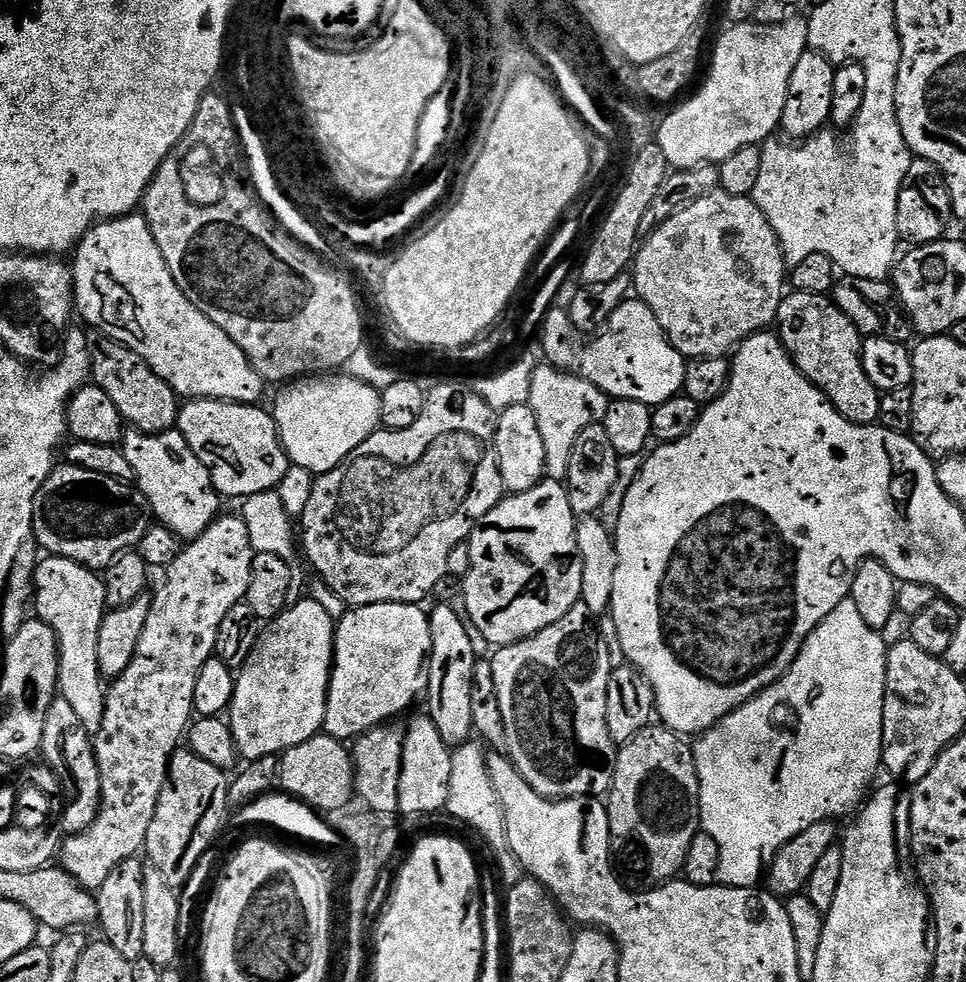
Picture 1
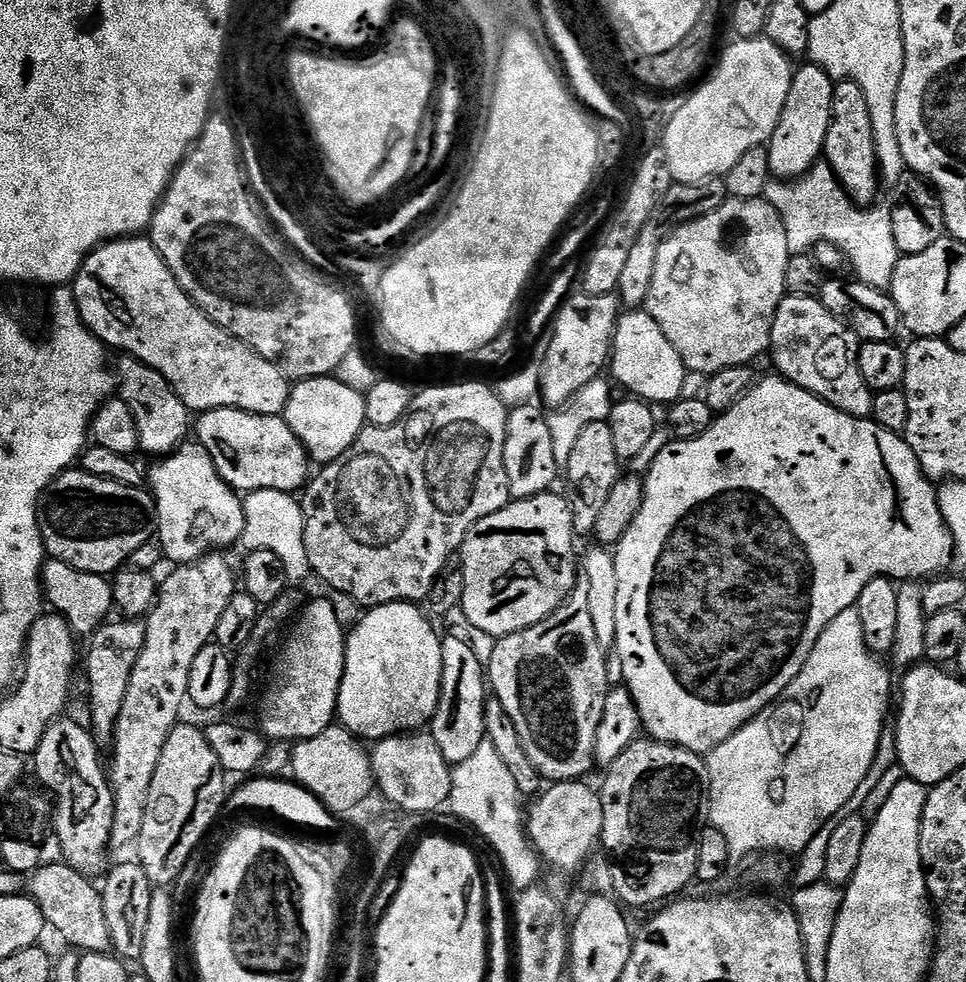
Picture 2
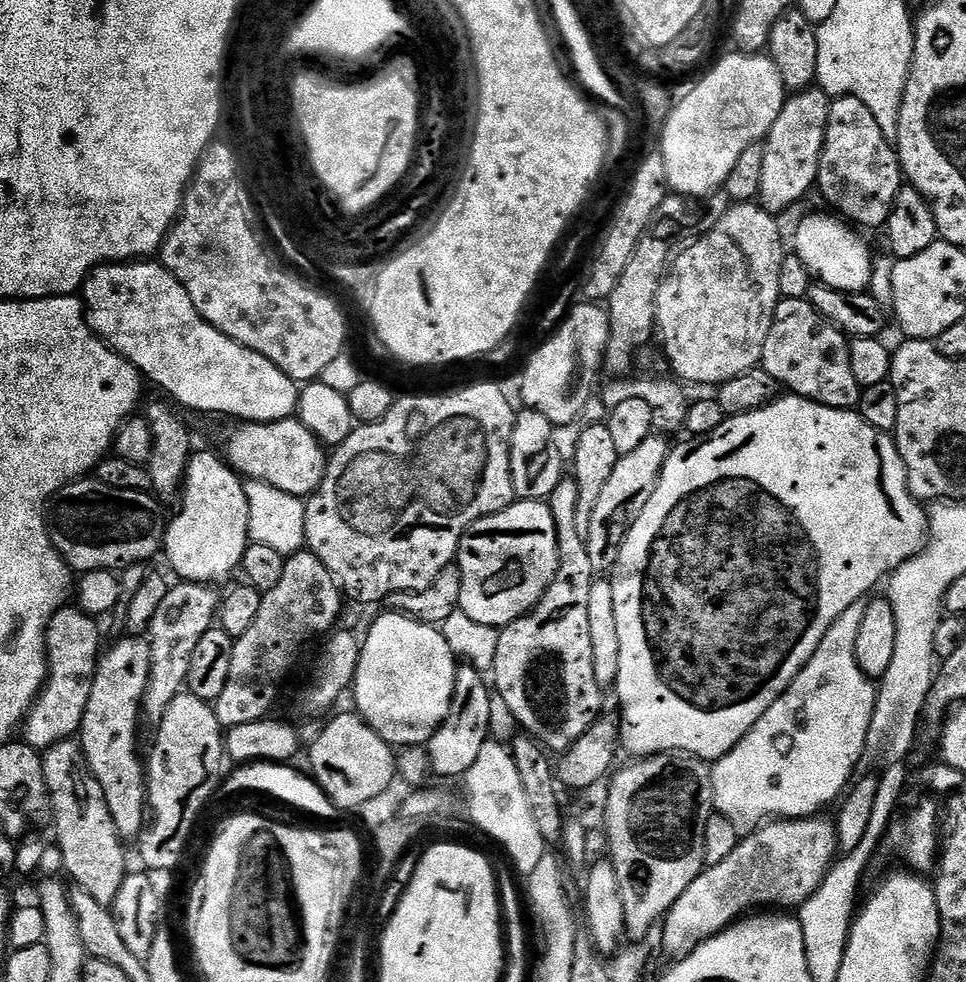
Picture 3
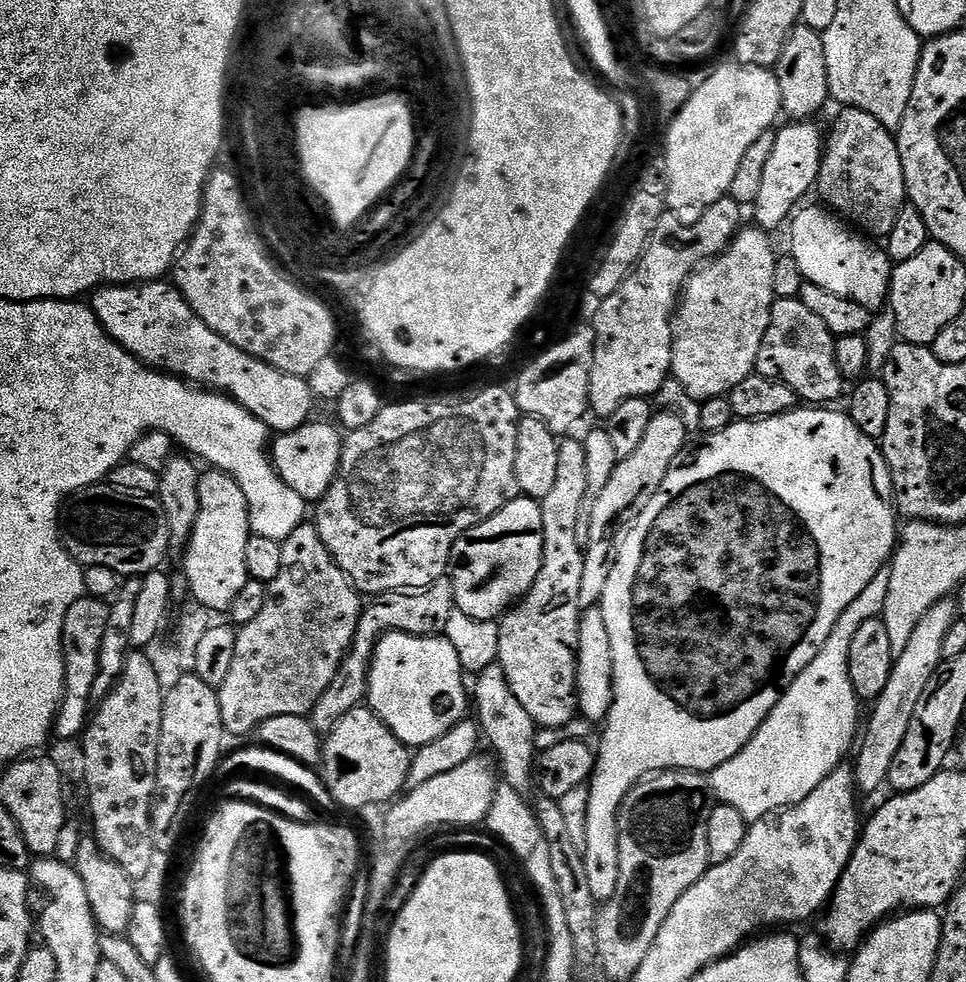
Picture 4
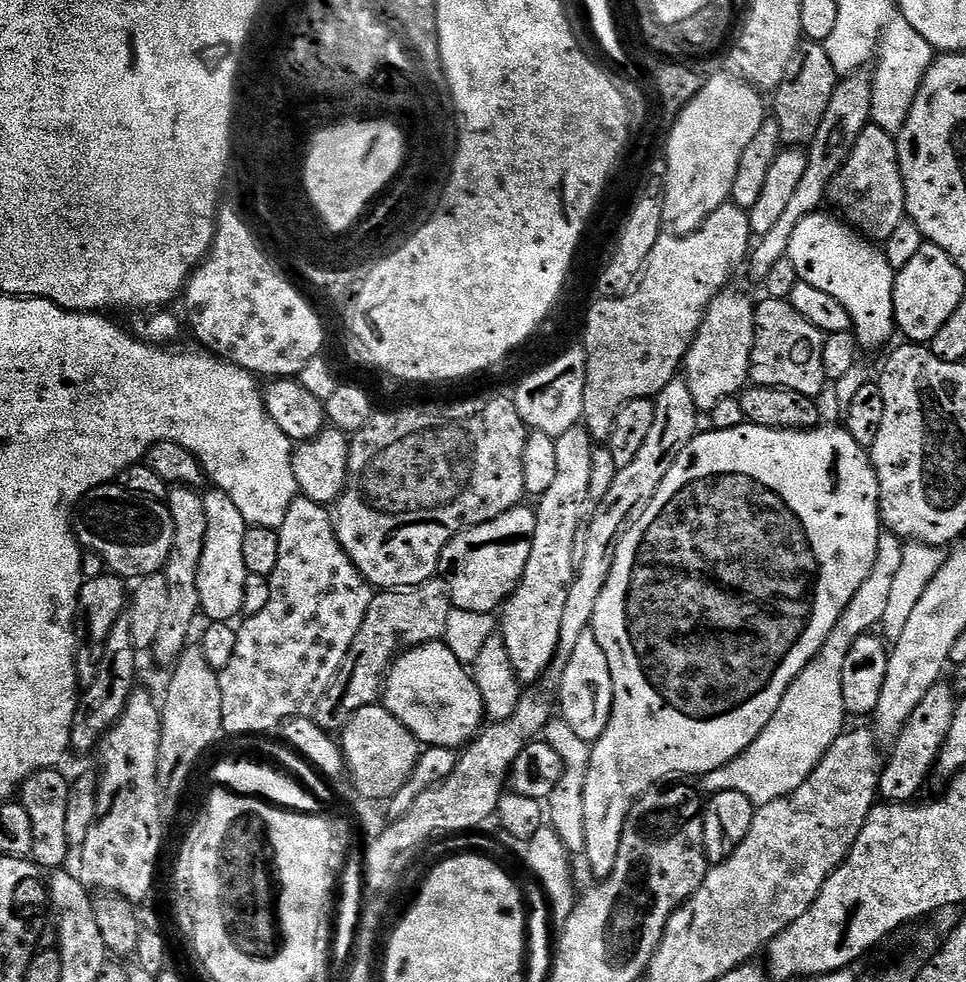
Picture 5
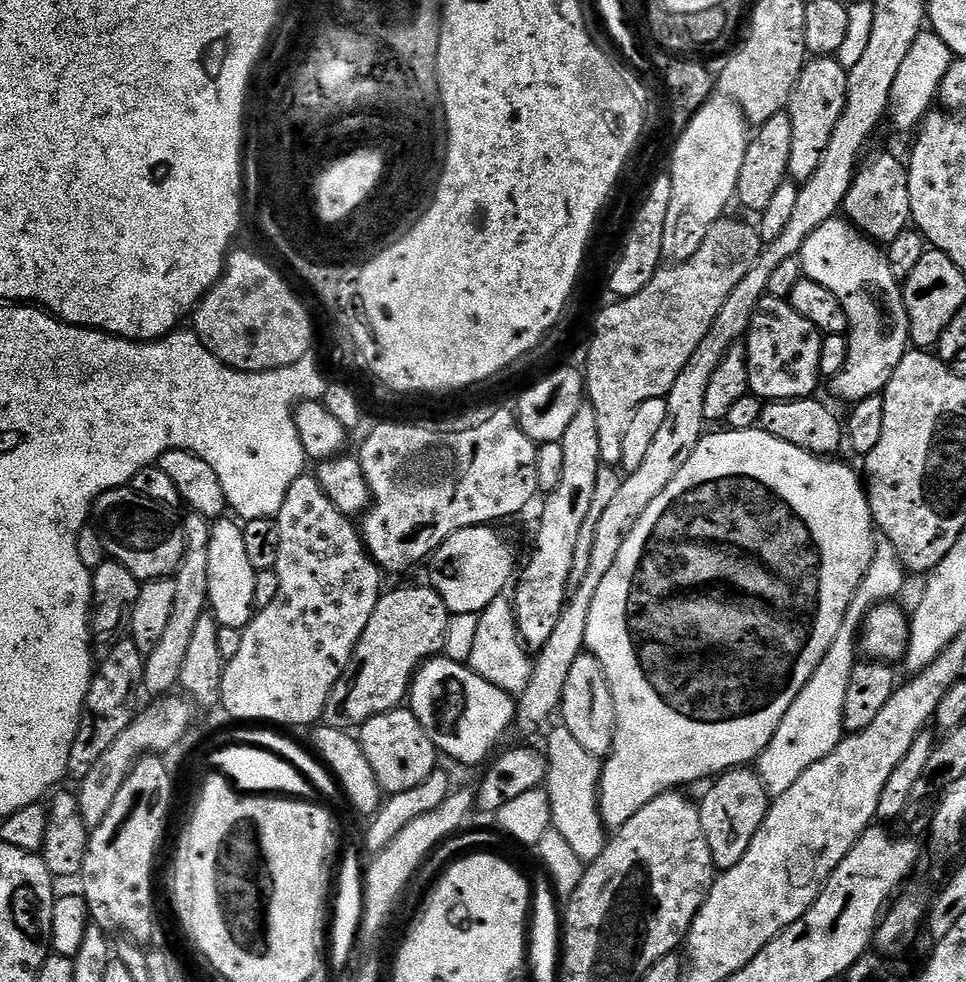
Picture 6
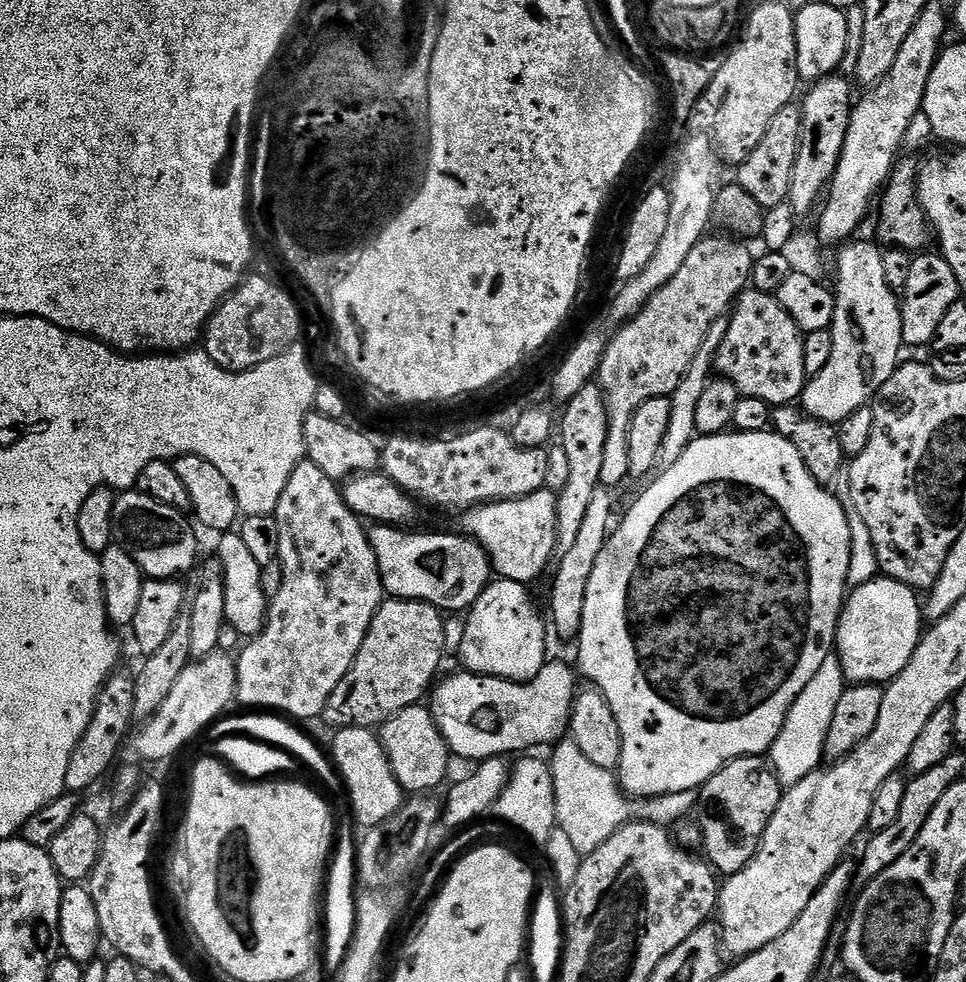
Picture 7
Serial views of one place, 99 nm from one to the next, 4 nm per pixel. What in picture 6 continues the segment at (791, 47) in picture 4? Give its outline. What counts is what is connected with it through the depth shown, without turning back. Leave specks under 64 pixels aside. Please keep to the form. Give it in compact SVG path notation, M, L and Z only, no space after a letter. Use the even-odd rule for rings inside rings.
M818 56L809 59L796 79L794 90L788 99L787 113L790 118L790 162L788 180L797 185L804 184L818 168L822 153L830 142L830 134L842 116L846 104L848 68L839 59L831 56Z

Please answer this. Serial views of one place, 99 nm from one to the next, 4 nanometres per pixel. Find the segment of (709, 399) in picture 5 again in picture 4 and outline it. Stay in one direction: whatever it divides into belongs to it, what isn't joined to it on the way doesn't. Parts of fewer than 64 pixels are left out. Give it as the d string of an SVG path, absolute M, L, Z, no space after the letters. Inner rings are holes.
M755 226L747 228L737 232L729 248L697 267L682 288L682 299L674 317L671 375L682 384L690 398L699 402L727 396L738 382L756 372L758 350L762 350L762 338L766 338L772 306L778 299L774 294L774 266L778 252L772 249L773 237Z

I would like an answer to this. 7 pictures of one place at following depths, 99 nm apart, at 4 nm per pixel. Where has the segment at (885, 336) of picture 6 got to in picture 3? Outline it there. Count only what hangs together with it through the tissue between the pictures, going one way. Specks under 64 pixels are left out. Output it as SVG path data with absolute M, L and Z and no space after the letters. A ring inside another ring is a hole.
M832 216L806 217L796 228L794 254L806 262L819 283L840 288L843 292L863 292L872 282L874 255L867 242L860 237L863 235L853 225Z

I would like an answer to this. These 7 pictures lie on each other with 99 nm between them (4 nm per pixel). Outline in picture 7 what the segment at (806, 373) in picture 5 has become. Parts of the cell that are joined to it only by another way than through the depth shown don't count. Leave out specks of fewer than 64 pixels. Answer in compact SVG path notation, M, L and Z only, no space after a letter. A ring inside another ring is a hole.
M749 287L740 293L730 312L726 338L716 351L715 371L740 391L773 406L792 406L801 399L810 377L806 374L805 333L782 310L771 292Z

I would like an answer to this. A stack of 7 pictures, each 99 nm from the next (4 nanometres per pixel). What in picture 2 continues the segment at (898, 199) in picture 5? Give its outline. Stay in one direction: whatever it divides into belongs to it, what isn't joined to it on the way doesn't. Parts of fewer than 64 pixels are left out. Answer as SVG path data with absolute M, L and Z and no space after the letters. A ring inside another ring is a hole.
M842 80L836 84L832 103L832 121L826 134L823 159L832 168L844 192L856 204L868 206L873 203L876 191L882 185L882 173L878 167L874 130L870 118L870 102L862 94L862 86L853 80Z

